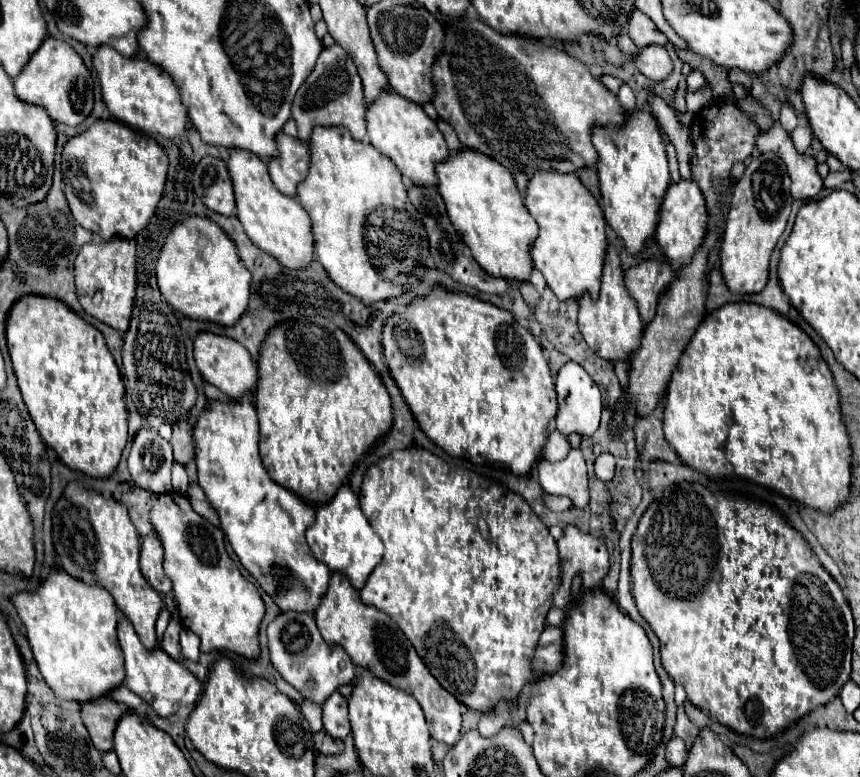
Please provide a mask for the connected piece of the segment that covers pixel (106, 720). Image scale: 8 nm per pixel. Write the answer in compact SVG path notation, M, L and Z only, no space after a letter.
M100 697L92 701L80 703L80 717L86 725L92 743L98 747L98 751L110 751L112 749L112 735L118 719L128 711L124 703L112 701L110 697Z

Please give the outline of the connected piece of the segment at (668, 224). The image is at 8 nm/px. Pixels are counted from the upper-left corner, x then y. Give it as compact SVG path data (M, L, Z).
M680 179L678 183L670 183L670 187L662 199L660 211L658 211L658 225L656 225L656 235L654 235L660 249L664 251L664 255L676 265L690 263L692 255L704 241L706 225L708 225L706 203L704 203L704 195L702 195L700 187L696 185L696 181Z

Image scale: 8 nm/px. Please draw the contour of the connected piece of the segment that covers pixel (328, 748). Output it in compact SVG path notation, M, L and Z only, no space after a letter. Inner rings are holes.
M324 729L314 735L314 743L316 743L316 749L318 749L320 753L326 753L326 755L338 753L338 741L332 739Z

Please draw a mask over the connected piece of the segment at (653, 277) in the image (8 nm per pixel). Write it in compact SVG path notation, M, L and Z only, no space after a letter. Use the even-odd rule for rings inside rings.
M644 259L630 267L624 275L628 293L638 301L640 317L650 321L656 315L656 299L664 287L672 281L672 267L662 259Z

